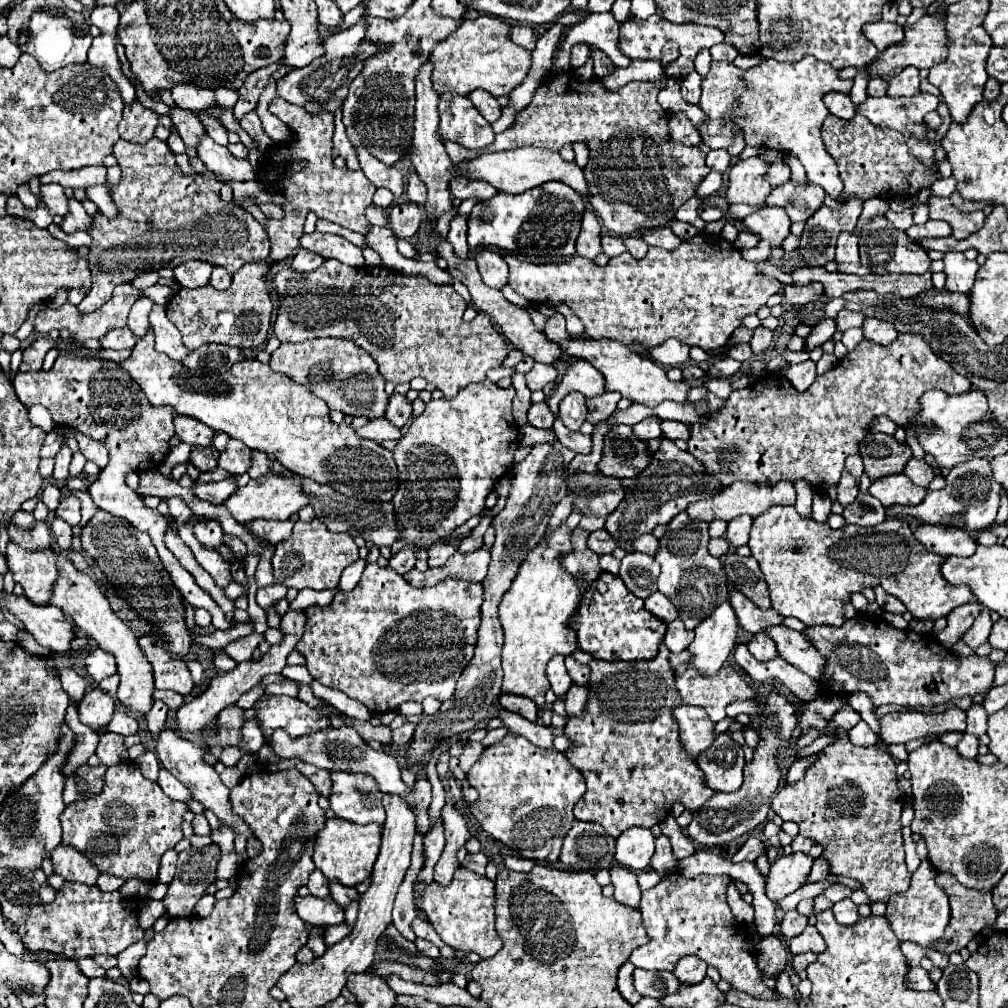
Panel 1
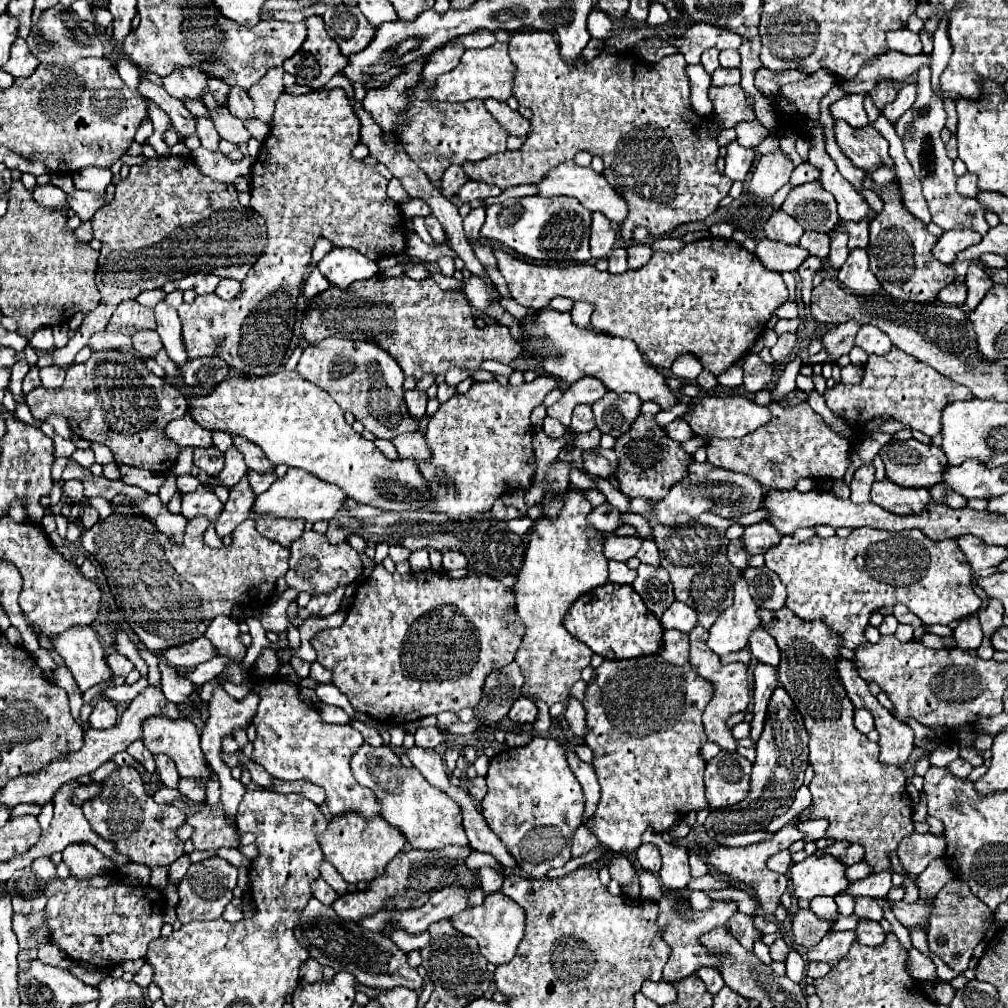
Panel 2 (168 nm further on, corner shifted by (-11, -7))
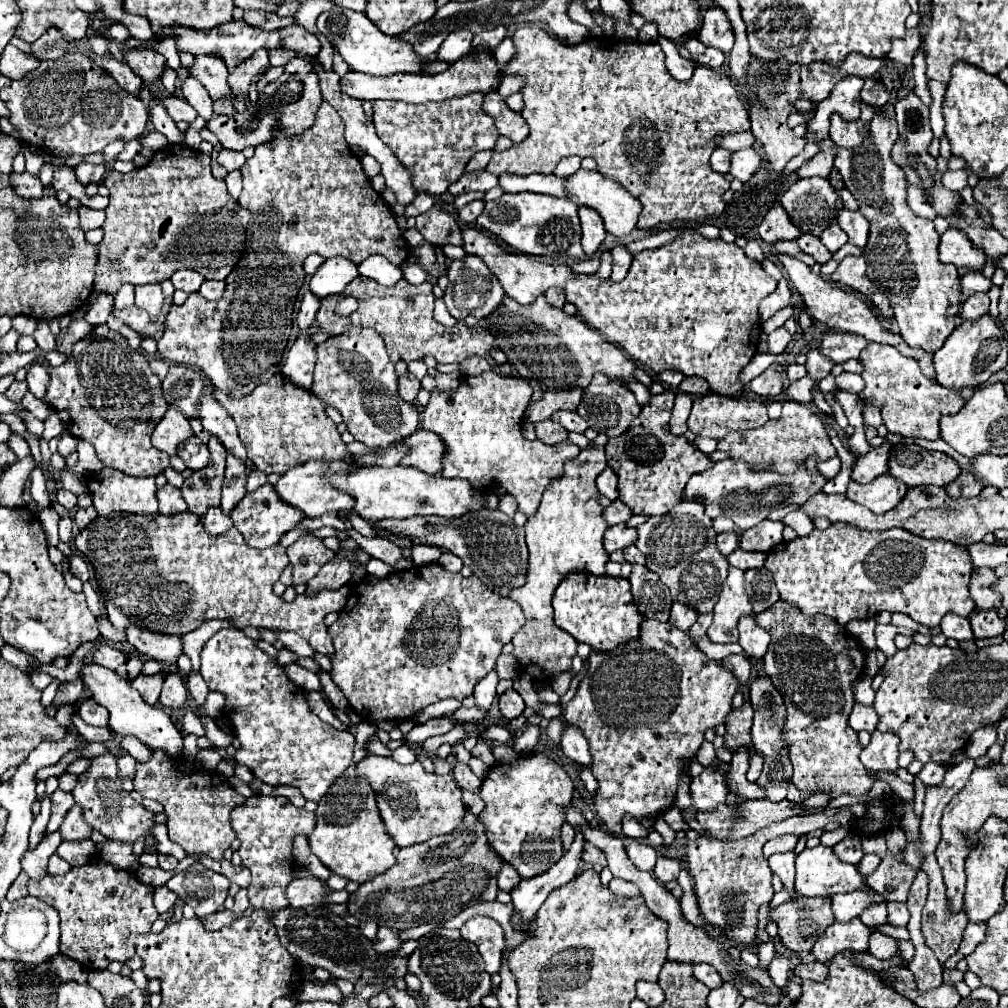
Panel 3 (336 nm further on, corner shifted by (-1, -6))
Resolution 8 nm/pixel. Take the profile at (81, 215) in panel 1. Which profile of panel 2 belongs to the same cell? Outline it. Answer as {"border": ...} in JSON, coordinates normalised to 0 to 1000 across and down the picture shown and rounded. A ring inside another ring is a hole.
{"border":[[[75,188],[67,193],[67,203],[73,207],[73,211],[79,213],[81,219],[87,219],[99,205],[103,205],[103,193]]]}

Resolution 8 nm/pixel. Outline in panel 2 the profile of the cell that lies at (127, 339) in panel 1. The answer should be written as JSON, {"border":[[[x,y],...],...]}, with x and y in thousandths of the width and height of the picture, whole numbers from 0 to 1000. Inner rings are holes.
{"border":[[[95,330],[89,334],[87,344],[93,348],[103,348],[103,346],[131,346],[131,338],[123,330]]]}

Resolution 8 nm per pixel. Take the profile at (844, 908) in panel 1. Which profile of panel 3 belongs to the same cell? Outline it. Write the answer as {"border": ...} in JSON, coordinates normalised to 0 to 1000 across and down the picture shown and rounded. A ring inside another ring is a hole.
{"border":[[[865,925],[863,927],[863,940],[861,944],[873,952],[881,952],[885,946],[891,944],[891,938],[889,938],[889,933],[879,929],[879,927],[873,927],[873,925]]]}

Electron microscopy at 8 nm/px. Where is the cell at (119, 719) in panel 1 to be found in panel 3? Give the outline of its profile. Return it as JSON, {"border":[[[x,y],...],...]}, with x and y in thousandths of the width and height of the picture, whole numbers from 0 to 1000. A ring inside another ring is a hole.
{"border":[[[123,748],[117,752],[117,764],[119,764],[119,772],[123,776],[123,782],[129,786],[131,784],[131,772],[135,766],[135,754],[129,752],[129,748]]]}

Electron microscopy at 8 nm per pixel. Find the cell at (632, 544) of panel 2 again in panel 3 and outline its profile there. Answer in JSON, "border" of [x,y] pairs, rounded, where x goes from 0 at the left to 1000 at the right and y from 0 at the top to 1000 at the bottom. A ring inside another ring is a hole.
{"border":[[[619,520],[613,522],[605,522],[599,530],[599,546],[603,550],[607,550],[609,546],[619,546],[621,542],[631,538],[631,526],[623,524]]]}

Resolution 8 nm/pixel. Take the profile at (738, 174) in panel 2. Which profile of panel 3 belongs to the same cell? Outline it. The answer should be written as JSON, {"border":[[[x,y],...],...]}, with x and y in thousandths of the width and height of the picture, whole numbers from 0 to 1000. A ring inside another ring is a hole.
{"border":[[[748,147],[726,151],[724,155],[724,173],[736,181],[744,179],[744,175],[756,165],[756,155]]]}

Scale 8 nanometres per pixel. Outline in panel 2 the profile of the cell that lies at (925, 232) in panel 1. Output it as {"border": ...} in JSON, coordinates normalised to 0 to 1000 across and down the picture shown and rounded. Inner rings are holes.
{"border":[[[944,227],[944,229],[938,229],[931,241],[927,243],[925,251],[931,259],[935,261],[946,261],[948,259],[948,253],[968,241],[974,239],[974,233],[964,229],[964,227]]]}

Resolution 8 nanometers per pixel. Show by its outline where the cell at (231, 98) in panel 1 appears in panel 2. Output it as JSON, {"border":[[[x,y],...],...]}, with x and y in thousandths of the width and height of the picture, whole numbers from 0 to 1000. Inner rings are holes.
{"border":[[[206,74],[206,88],[208,88],[208,92],[212,94],[212,98],[214,98],[218,104],[224,104],[226,84],[224,84],[220,78],[214,78],[214,76]]]}

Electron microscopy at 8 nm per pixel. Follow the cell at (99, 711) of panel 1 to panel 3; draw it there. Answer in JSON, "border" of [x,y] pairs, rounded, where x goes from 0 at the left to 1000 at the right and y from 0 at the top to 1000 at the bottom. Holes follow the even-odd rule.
{"border":[[[85,692],[77,700],[77,708],[89,720],[107,720],[107,706],[103,700],[95,698],[91,692]]]}

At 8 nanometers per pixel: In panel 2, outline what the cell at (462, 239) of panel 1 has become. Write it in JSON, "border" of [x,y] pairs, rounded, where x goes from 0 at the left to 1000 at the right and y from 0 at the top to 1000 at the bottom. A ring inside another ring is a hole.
{"border":[[[472,205],[460,217],[460,231],[462,231],[462,235],[464,237],[474,237],[478,223],[480,223],[480,205]]]}

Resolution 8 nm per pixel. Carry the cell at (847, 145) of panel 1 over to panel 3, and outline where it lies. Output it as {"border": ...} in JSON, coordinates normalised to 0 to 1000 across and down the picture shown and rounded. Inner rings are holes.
{"border":[[[831,113],[823,115],[823,137],[827,139],[829,145],[849,147],[859,139],[859,135],[863,135],[861,121],[855,121],[855,119],[839,121]]]}

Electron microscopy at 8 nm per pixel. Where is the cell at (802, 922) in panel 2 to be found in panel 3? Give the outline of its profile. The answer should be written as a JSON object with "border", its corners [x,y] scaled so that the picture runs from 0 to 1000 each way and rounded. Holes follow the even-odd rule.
{"border":[[[800,891],[782,893],[774,897],[766,913],[772,917],[772,929],[776,937],[786,944],[806,942],[808,935],[827,915],[823,903],[823,891]]]}

